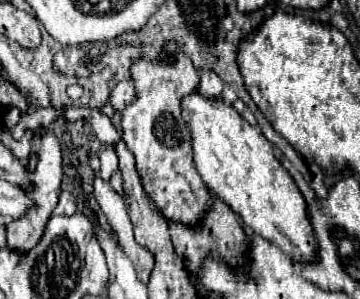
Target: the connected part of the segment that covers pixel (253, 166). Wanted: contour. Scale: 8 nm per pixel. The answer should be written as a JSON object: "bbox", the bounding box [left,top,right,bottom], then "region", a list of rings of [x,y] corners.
{"bbox":[180,91,316,263],"region":[[[194,91],[182,99],[180,109],[192,135],[196,171],[206,187],[218,195],[246,227],[276,243],[294,263],[314,261],[316,239],[306,217],[306,201],[294,179],[274,157],[272,145],[264,135],[220,97],[206,99]]]}

